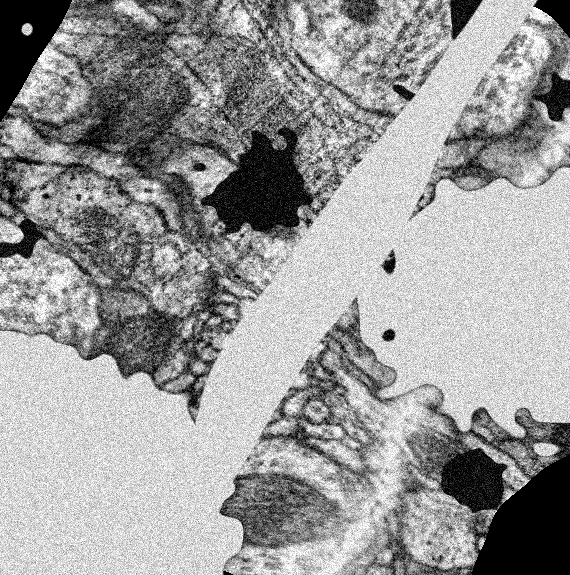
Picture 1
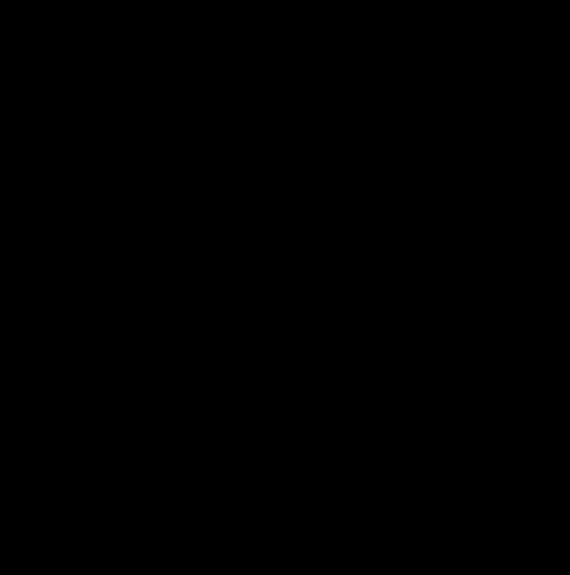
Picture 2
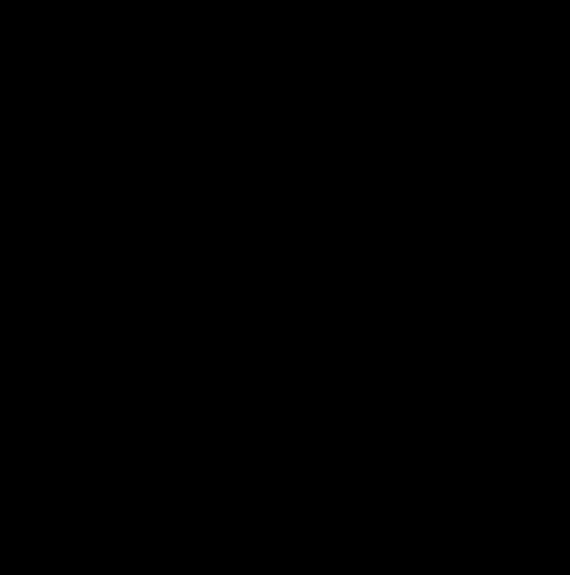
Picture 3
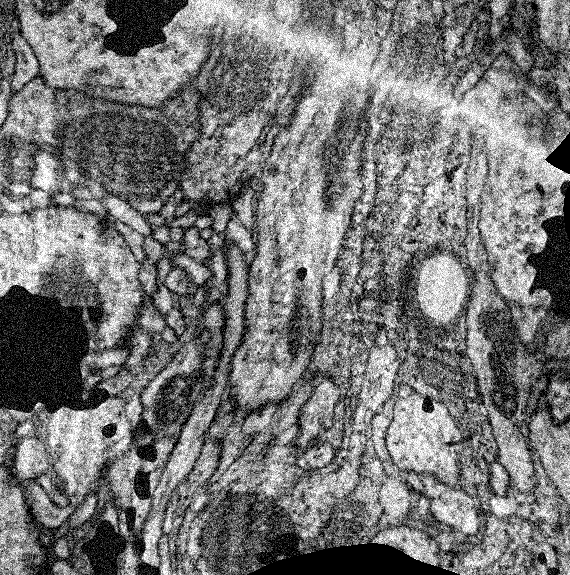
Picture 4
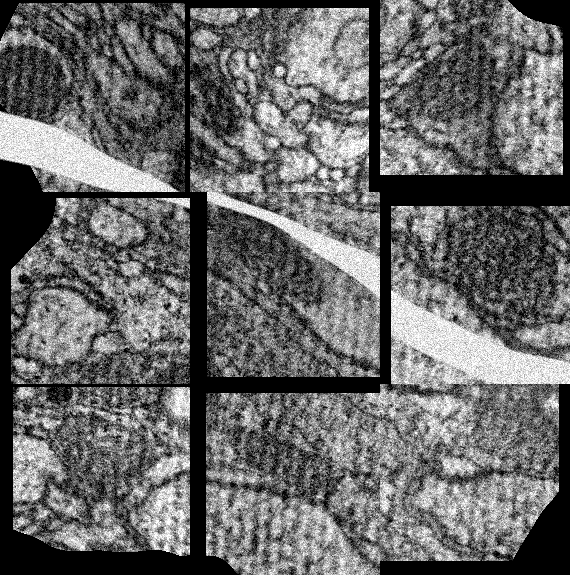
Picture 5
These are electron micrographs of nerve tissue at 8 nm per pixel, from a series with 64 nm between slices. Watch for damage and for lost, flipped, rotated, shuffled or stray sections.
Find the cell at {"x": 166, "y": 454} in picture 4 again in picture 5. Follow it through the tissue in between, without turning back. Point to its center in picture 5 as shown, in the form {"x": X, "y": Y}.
{"x": 165, "y": 48}

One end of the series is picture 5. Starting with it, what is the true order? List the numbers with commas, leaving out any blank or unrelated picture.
5, 4, 1

